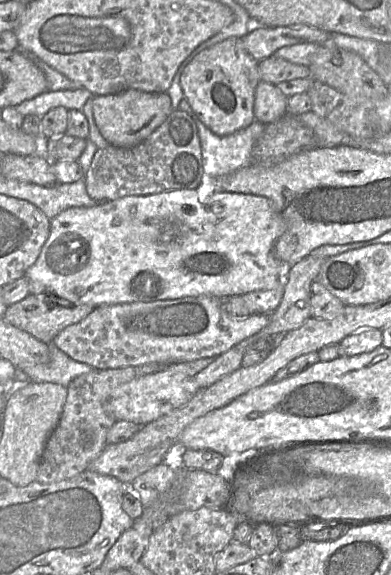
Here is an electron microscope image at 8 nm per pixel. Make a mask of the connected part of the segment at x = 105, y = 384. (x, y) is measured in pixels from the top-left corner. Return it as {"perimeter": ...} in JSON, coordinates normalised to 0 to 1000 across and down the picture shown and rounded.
{"perimeter":[[[404,633],[302,642],[238,642],[187,659],[171,677],[171,692],[143,744],[125,758],[100,802],[92,837],[107,842],[153,838],[207,823],[228,812],[274,776],[274,753],[297,734],[279,711],[279,692],[307,670],[361,652],[417,643]]]}

